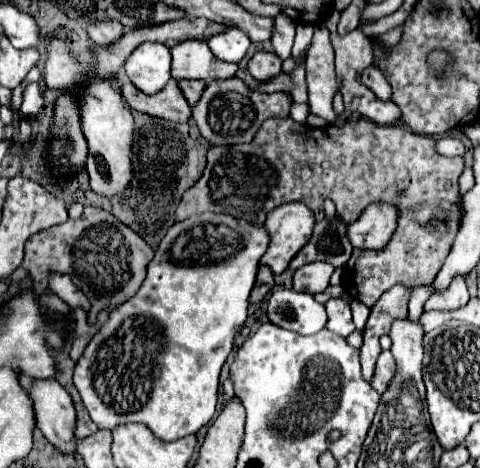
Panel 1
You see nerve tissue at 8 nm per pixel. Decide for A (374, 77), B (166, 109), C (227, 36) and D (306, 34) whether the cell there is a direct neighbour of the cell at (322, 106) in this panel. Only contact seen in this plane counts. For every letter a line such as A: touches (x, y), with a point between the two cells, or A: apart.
A: apart
B: apart
C: apart
D: touches (310, 42)

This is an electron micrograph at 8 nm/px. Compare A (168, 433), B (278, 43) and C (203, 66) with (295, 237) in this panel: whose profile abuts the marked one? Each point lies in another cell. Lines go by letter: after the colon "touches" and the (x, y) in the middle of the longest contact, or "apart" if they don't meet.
A: touches (268, 244)
B: apart
C: apart

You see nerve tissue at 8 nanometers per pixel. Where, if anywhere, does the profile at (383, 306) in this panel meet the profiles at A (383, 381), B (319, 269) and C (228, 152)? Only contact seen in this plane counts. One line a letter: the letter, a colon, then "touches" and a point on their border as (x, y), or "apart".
A: touches (374, 365)
B: apart
C: touches (390, 288)

